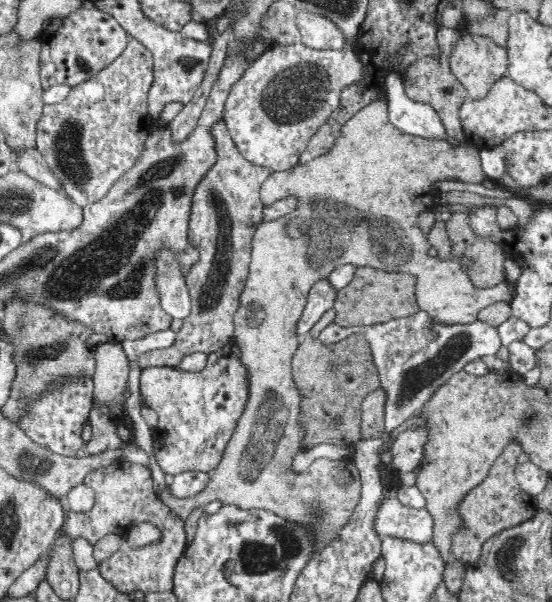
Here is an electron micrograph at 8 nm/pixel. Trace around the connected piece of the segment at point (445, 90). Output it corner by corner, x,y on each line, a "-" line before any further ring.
442,25
437,30
437,44
441,48
440,60
438,61
437,58
420,58
415,65
412,65
406,71
406,74
401,79
404,82
405,94
407,94
408,98
411,98
413,102
431,105
437,112
443,126
445,126
447,136
451,136
455,140
464,141
466,137
462,130
459,112
465,100
469,98
469,92
453,75
451,63
449,62
452,51
459,39
460,31
458,28
447,28

